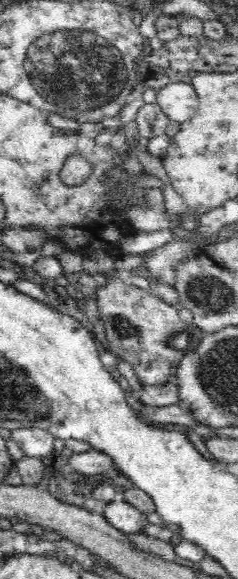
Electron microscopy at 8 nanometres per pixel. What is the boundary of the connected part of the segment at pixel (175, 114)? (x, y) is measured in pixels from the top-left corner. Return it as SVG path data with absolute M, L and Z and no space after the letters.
M178 82L164 86L157 93L156 103L170 121L182 124L196 114L199 97L190 83Z

